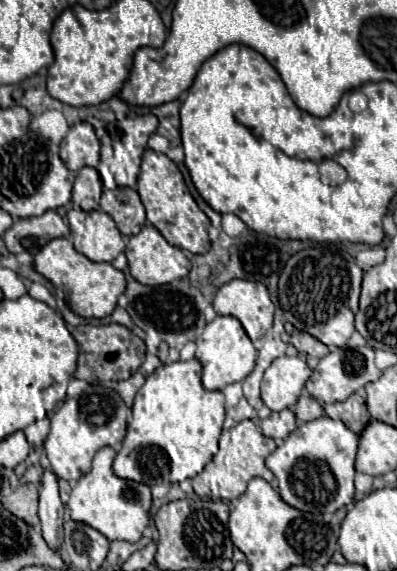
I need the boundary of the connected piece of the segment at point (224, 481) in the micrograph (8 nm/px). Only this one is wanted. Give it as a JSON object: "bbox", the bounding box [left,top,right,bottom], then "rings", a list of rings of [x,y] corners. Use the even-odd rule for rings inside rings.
{"bbox":[192,420,276,500],"rings":[[[250,420],[238,422],[234,428],[226,430],[220,436],[220,450],[218,454],[204,466],[202,474],[192,478],[192,488],[200,498],[209,498],[212,500],[236,500],[248,486],[252,478],[264,478],[266,482],[274,484],[274,474],[266,470],[264,460],[276,450],[276,444],[272,438],[262,436],[258,432],[256,424]]]}

